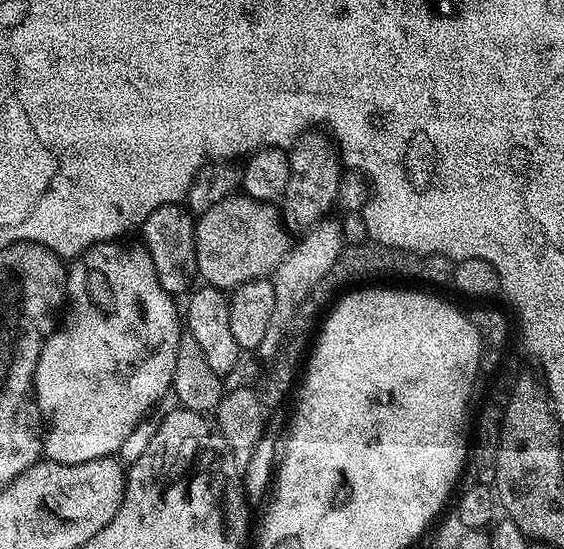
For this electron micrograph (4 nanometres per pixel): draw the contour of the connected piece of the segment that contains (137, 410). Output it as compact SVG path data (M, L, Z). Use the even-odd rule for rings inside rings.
M110 241L97 243L88 247L84 253L78 255L67 267L67 310L64 312L65 324L58 326L53 334L46 339L43 349L39 353L37 374L33 376L37 407L41 411L43 420L43 455L46 460L55 463L75 465L83 461L95 461L108 455L116 456L120 452L123 441L131 437L131 429L139 425L146 415L160 399L170 394L175 373L175 353L179 349L179 341L183 334L183 319L176 307L174 296L169 295L159 285L159 277L155 277L155 265L151 261L144 246L128 247L125 241Z

